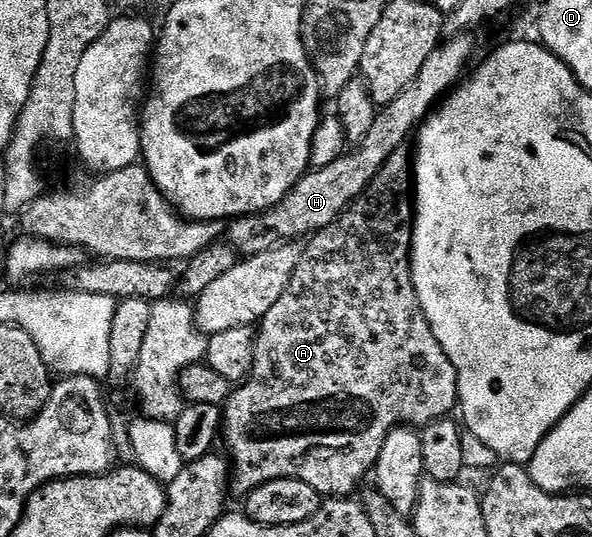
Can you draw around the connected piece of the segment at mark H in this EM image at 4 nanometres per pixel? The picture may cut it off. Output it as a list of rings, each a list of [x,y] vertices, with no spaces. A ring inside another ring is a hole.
[[[470,33],[451,34],[450,40],[447,38],[432,53],[432,57],[424,61],[424,69],[420,69],[416,81],[412,81],[412,85],[408,85],[408,89],[404,89],[404,93],[400,93],[396,101],[385,104],[379,110],[376,121],[372,121],[372,130],[368,137],[364,137],[364,141],[353,150],[343,153],[339,159],[332,161],[332,165],[307,171],[306,176],[286,194],[284,201],[280,201],[272,209],[261,211],[259,215],[247,215],[233,220],[228,227],[229,246],[242,257],[268,253],[287,241],[309,237],[336,222],[343,211],[361,197],[376,173],[380,173],[388,157],[399,151],[403,146],[402,142],[409,135],[411,138],[415,134],[416,128],[431,114],[435,104],[463,78],[462,70],[474,55],[472,36]]]

